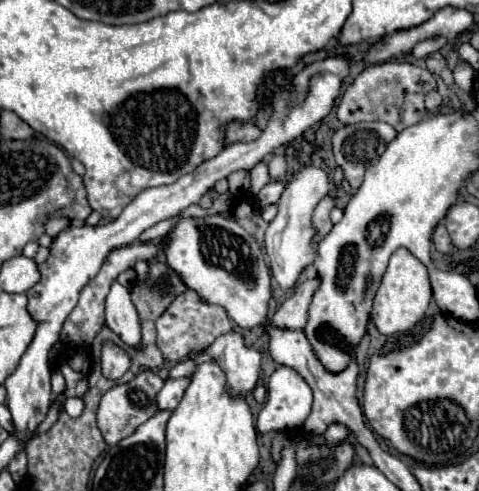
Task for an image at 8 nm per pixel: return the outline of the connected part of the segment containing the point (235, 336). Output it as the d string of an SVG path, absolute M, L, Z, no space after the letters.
M231 331L229 335L221 335L215 339L213 345L209 345L205 351L201 351L201 355L195 355L195 357L189 357L185 361L179 361L175 367L171 367L169 371L169 377L185 377L189 375L193 369L195 369L195 363L205 363L205 361L213 361L217 363L225 377L227 377L227 393L231 397L237 397L237 395L245 395L245 393L251 393L257 379L259 379L259 365L261 365L261 353L255 351L255 349L249 349L245 347L243 343L243 337L235 331Z

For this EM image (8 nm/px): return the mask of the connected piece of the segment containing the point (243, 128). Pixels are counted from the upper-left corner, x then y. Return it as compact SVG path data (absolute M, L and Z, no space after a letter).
M229 123L227 127L227 135L225 135L225 145L235 143L235 141L253 141L261 135L261 129L253 123Z

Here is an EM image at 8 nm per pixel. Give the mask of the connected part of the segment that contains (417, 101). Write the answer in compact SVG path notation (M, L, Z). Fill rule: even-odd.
M397 61L369 65L343 93L343 99L337 107L337 117L345 125L361 121L383 121L389 123L395 131L403 131L419 123L419 113L425 113L423 99L433 89L437 89L435 77L417 65Z

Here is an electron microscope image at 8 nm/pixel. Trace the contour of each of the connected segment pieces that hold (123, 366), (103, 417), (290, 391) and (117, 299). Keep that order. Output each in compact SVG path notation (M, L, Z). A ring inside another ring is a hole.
M105 343L103 345L103 357L101 357L101 367L103 367L103 375L107 379L119 379L131 365L129 355L113 345L113 343Z
M147 369L135 375L129 383L115 385L103 395L99 403L99 411L97 411L97 427L103 433L103 439L107 445L117 445L121 439L133 435L139 425L143 425L147 419L151 419L159 411L157 393L161 391L161 387L163 387L163 379L151 369Z
M279 367L267 387L267 401L257 417L259 433L301 427L309 417L313 391L291 367Z
M117 281L111 285L111 291L107 295L105 319L107 327L117 333L129 347L141 345L141 321L137 309L131 301L129 289L119 285Z

